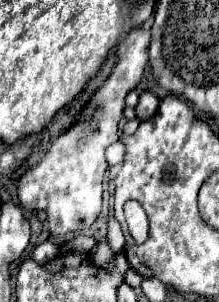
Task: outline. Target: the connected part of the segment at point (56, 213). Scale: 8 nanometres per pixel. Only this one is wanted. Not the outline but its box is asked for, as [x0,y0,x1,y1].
[17,28,151,236]

